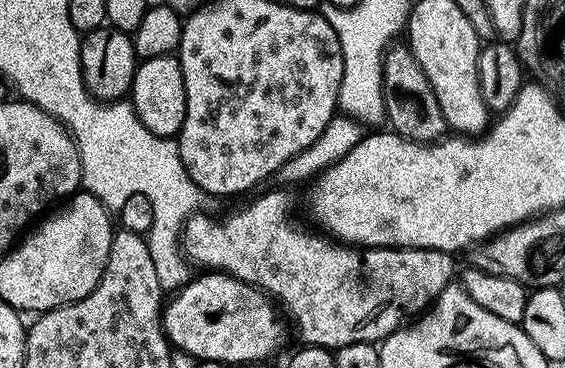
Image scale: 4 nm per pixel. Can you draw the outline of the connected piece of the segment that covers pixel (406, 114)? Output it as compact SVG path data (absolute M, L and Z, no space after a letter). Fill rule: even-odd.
M391 46L387 50L386 58L382 60L382 88L386 98L385 122L395 135L417 143L435 142L448 131L444 113L440 113L440 101L436 101L436 93L432 93L432 85L428 85L428 77L424 77L424 69L420 69L409 46L398 46Z

